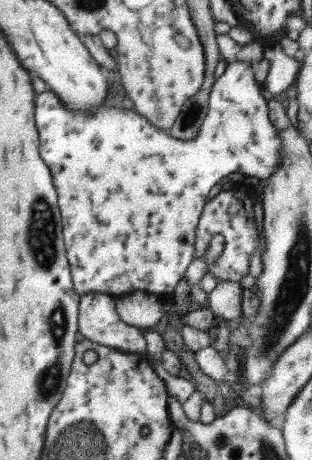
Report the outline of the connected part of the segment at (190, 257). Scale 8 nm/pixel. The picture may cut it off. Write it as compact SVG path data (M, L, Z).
M238 59L233 63L227 62L223 74L216 79L215 85L210 93L209 109L207 117L201 126L200 132L195 139L184 140L173 137L169 132L153 125L143 114L135 109L126 110L119 107L105 107L100 105L92 112L81 110L70 110L65 102L53 91L46 89L36 96L36 119L37 127L41 127L41 157L45 159L49 169L52 170L56 189L59 196L60 210L64 217L64 238L69 254L69 261L72 266L72 278L79 296L86 294L103 293L113 297L124 297L137 291L145 291L149 294L159 295L166 300L172 298L177 285L187 271L187 267L196 258L196 233L200 226L200 219L204 216L204 209L209 199L209 193L215 185L221 184L224 177L232 173L239 173L245 177L256 177L258 180L269 181L281 167L285 167L287 156L284 153L284 143L278 134L278 129L273 126L269 119L269 107L267 99L259 89L259 83L255 79L255 65Z

